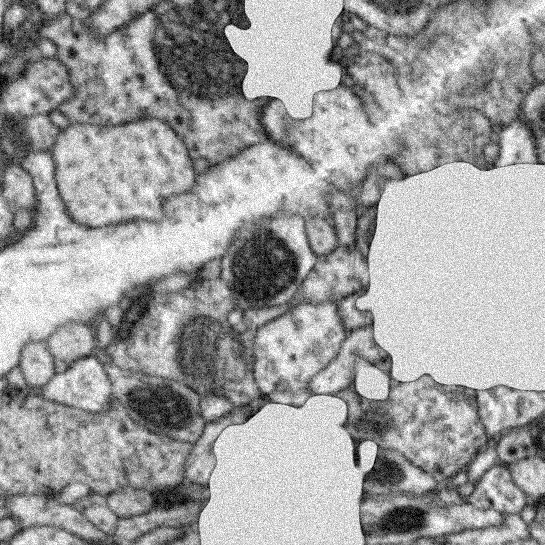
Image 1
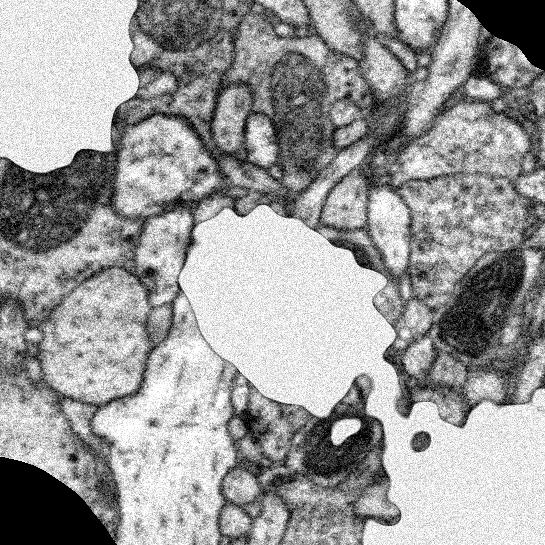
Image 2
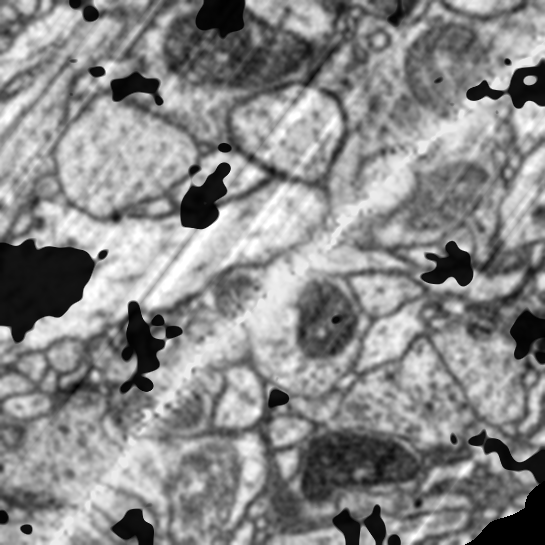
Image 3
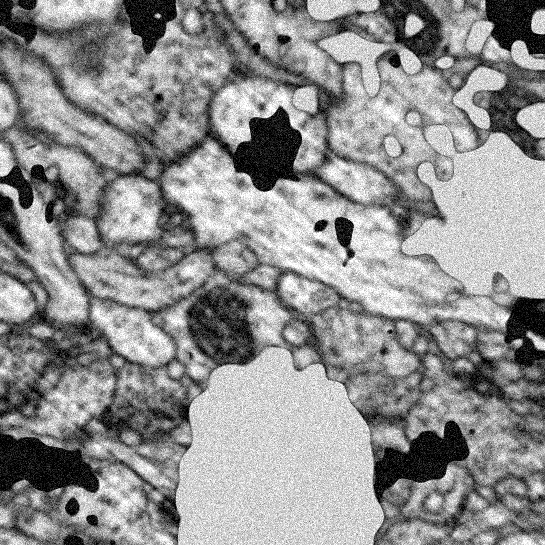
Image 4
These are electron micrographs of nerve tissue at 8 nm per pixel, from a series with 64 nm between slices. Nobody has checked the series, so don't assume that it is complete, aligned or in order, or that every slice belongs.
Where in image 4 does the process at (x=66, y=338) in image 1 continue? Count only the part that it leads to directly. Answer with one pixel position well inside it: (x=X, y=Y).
(x=454, y=340)

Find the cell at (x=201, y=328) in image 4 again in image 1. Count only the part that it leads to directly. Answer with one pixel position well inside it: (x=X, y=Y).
(x=291, y=351)

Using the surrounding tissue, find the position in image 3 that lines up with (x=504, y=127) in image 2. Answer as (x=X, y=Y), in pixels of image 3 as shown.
(x=521, y=393)

